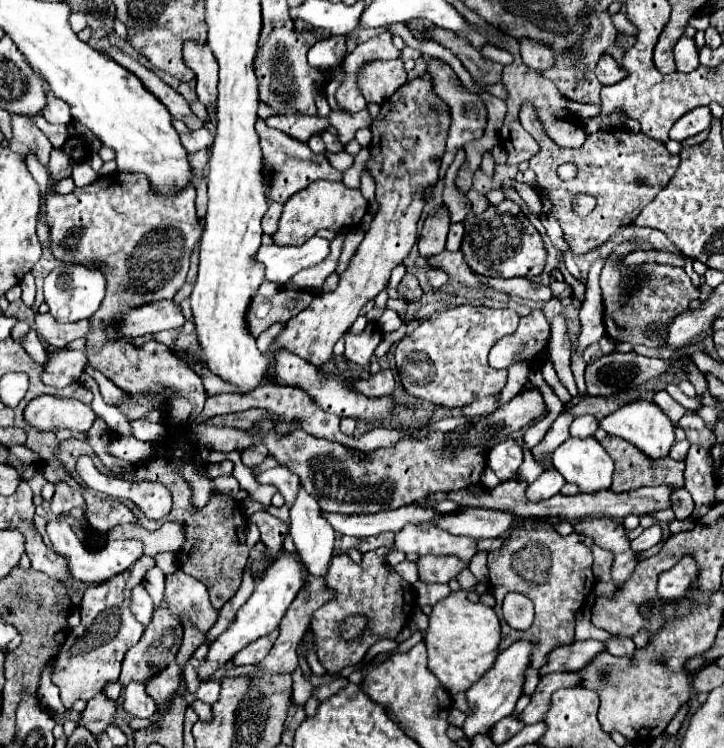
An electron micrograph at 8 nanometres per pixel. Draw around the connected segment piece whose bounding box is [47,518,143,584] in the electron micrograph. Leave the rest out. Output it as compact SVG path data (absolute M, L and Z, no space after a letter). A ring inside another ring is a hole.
M49 520L47 522L47 534L51 538L51 544L53 544L53 550L57 554L61 554L65 560L67 560L67 568L69 568L69 574L75 582L83 582L83 584L97 584L97 582L105 582L107 578L123 572L125 568L129 568L141 554L143 554L143 544L137 542L137 540L117 540L117 542L107 542L103 550L99 552L91 552L87 550L81 540L69 532L69 526L61 520Z

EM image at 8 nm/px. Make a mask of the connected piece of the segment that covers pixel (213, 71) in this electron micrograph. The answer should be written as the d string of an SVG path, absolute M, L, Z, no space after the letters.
M185 42L183 58L197 76L197 96L205 108L215 108L215 94L219 84L219 70L209 46Z

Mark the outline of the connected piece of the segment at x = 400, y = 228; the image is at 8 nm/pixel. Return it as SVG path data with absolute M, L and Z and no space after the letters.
M429 72L405 82L381 104L381 114L371 124L371 160L365 166L377 182L375 200L379 202L379 210L351 258L349 268L339 276L337 288L333 292L317 292L313 302L287 322L287 328L269 348L269 360L273 360L275 348L287 348L321 368L331 358L339 336L345 334L359 316L359 310L387 286L391 270L403 262L417 242L417 222L425 206L425 190L433 188L439 180L449 126L449 106L437 96Z

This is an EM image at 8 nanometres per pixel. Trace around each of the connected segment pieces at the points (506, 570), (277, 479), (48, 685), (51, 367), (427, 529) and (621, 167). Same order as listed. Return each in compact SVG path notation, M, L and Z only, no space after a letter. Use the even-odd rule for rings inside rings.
M521 522L517 530L511 532L505 546L497 552L489 552L489 580L491 580L491 592L497 600L495 612L499 614L503 622L503 596L509 592L525 594L535 604L535 622L529 630L515 630L507 622L503 622L503 640L501 650L505 650L515 640L531 640L537 644L535 654L531 656L531 670L527 670L527 682L525 682L525 694L531 696L535 686L541 680L541 666L547 664L549 654L565 644L575 642L575 622L577 612L587 600L593 582L597 582L593 574L593 552L581 542L581 536L577 532L571 532L569 536L561 536L551 526L545 528L533 528L529 522ZM541 570L541 574L535 574ZM541 630L547 630L541 638Z
M289 468L267 470L267 472L257 475L256 480L261 485L273 485L279 488L279 492L285 496L285 504L281 506L277 518L289 522L289 510L291 510L291 506L295 502L295 496L297 496L299 488L301 488L301 480L295 478Z
M53 658L45 664L45 668L43 668L43 672L41 672L41 684L39 684L37 696L39 696L41 704L43 704L47 710L51 710L51 712L55 712L55 714L63 714L63 712L65 712L65 706L63 706L63 702L61 702L59 688L51 682L51 662L53 662Z
M61 350L59 354L51 356L49 364L45 366L43 382L49 386L57 386L57 388L73 384L83 374L85 364L87 364L87 352Z
M427 522L419 526L405 526L399 534L395 534L395 548L405 554L415 552L419 556L457 556L465 564L469 564L471 558L479 552L475 538L453 536L447 530Z
M521 110L521 122L539 144L539 152L529 160L529 168L537 174L537 184L543 196L551 200L551 210L555 210L555 218L563 228L565 240L569 242L573 254L585 254L601 246L619 226L631 224L639 216L639 212L651 202L653 192L643 196L643 190L635 186L637 180L643 180L647 186L667 186L681 162L679 156L671 156L667 152L663 142L653 140L643 132L629 132L627 128L599 130L587 136L581 148L561 148L539 128L539 122L531 110ZM561 164L575 164L577 176L571 180L561 180L557 174ZM581 192L589 192L597 200L597 206L587 218L573 216L573 198Z

